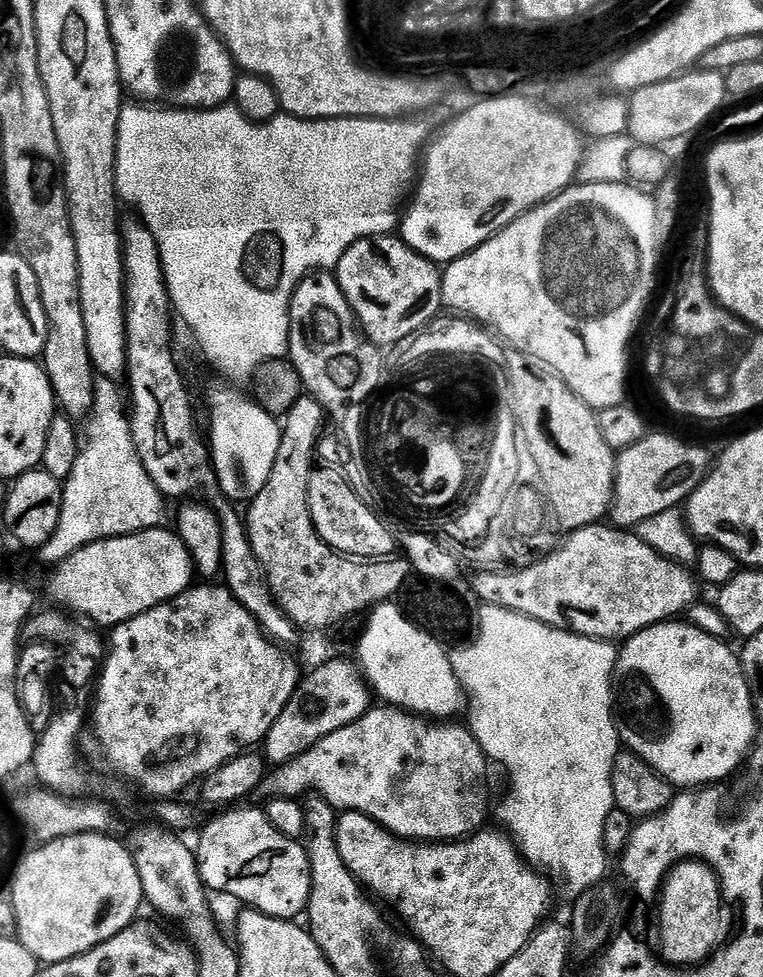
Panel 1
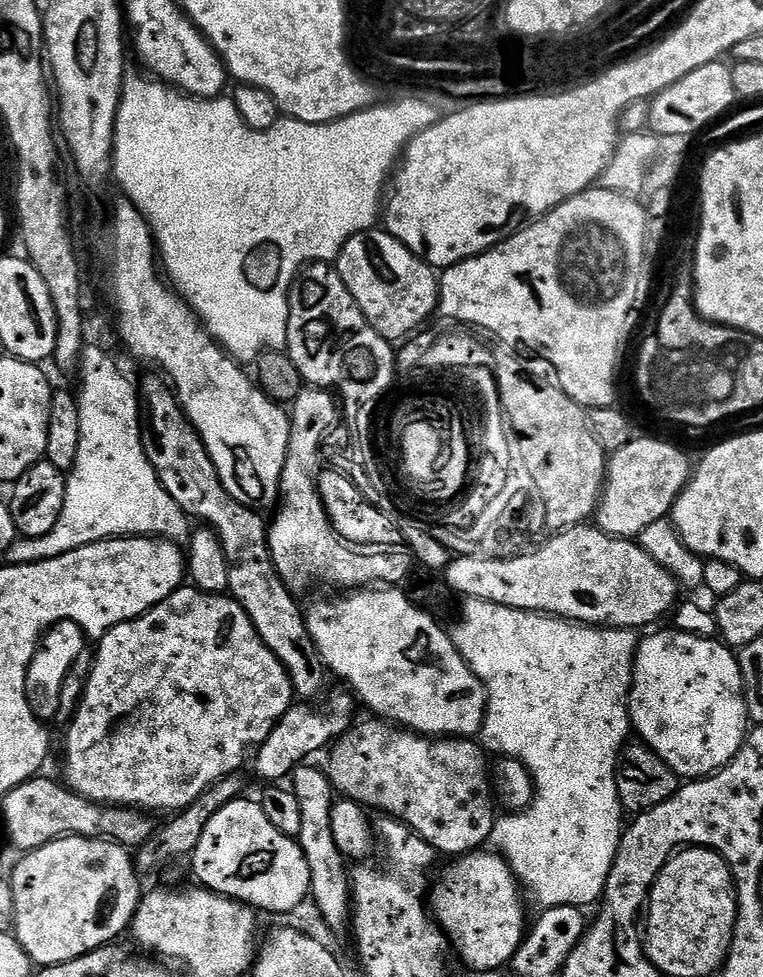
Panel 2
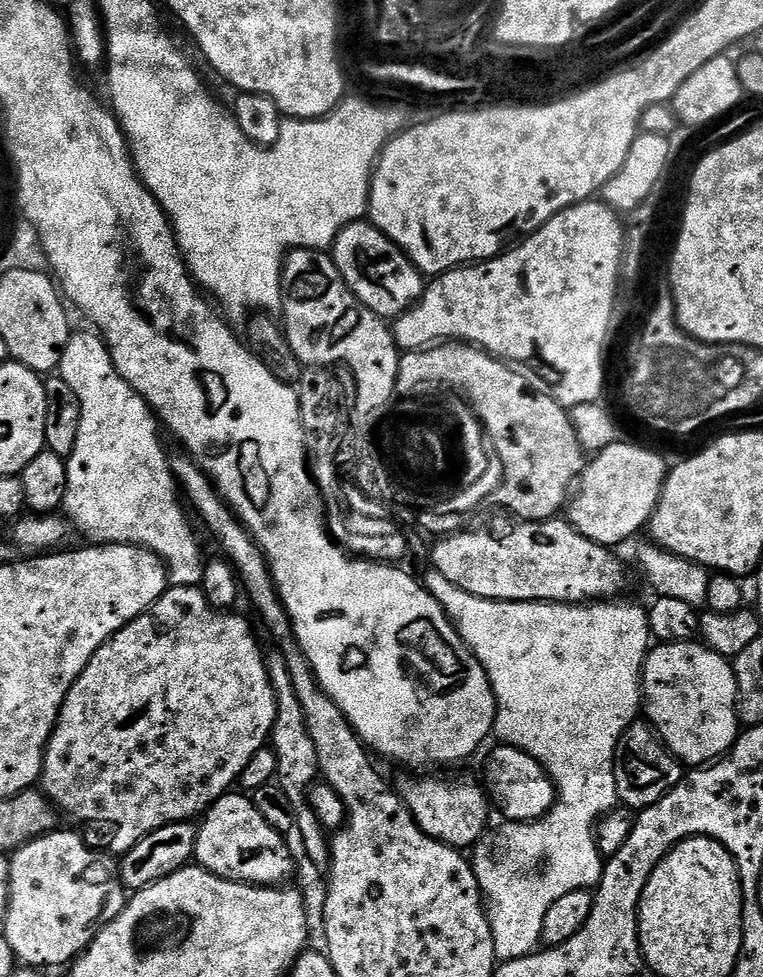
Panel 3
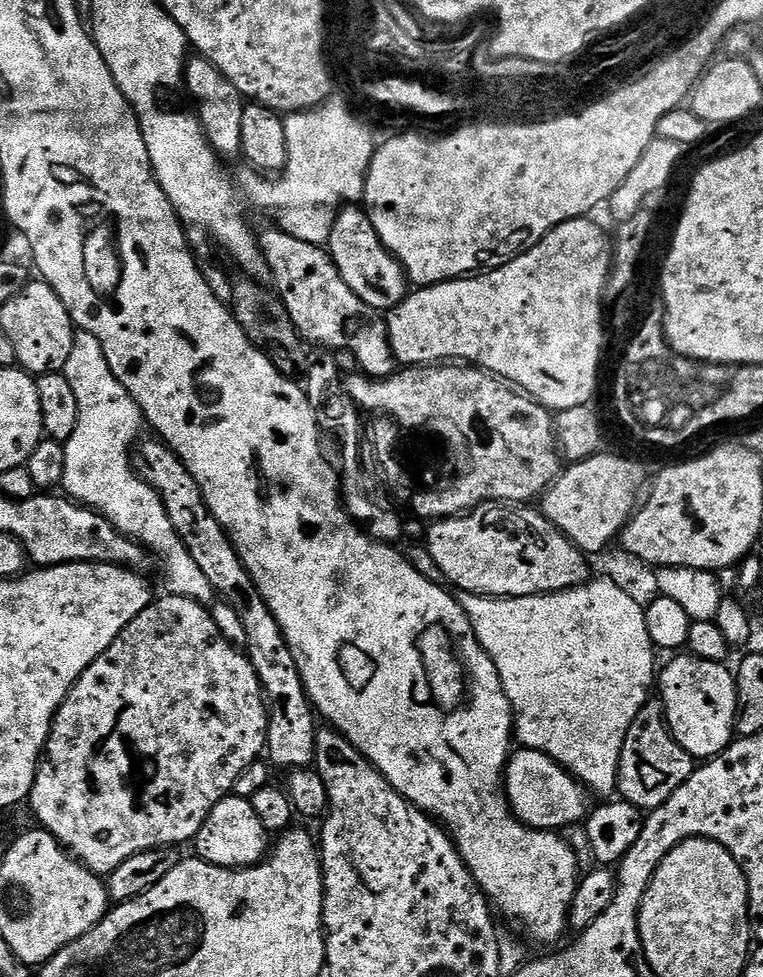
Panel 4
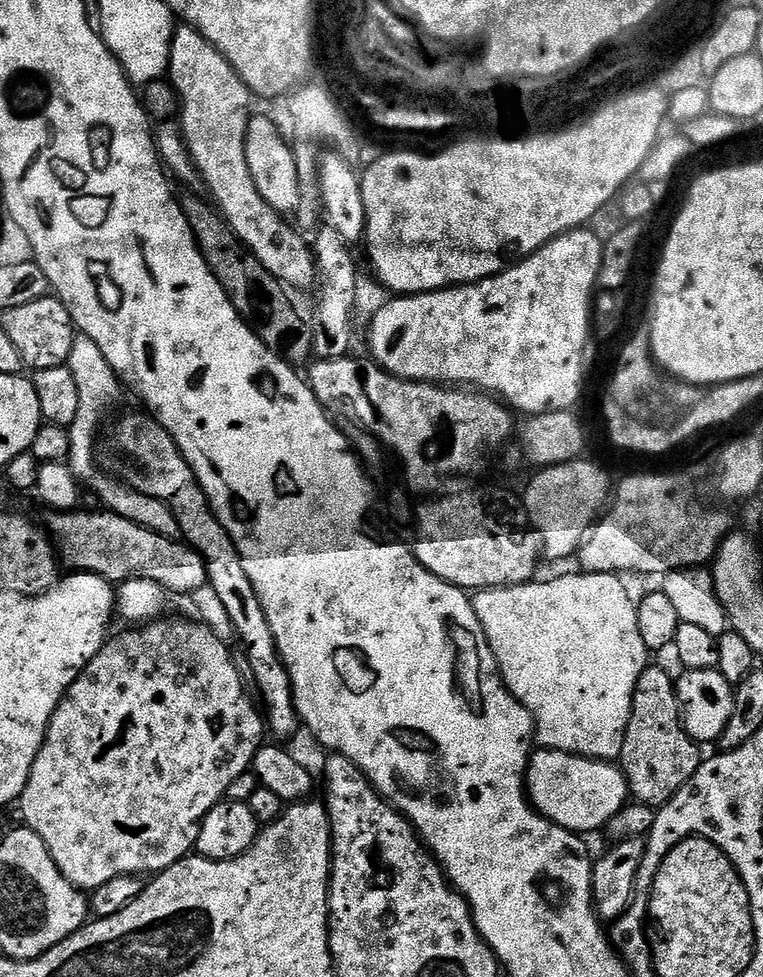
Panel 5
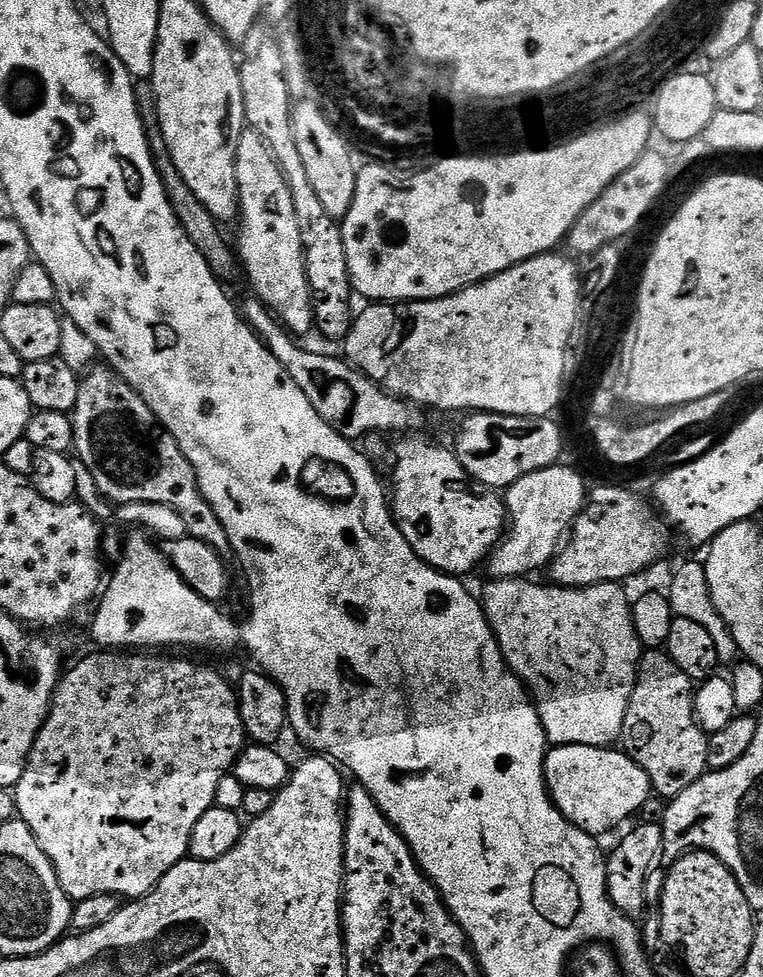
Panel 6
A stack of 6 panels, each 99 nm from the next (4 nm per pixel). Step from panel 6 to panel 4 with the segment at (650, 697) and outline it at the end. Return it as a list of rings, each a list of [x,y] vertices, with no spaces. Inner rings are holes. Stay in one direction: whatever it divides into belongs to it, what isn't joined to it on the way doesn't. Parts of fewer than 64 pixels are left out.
[[[649,699],[648,703],[638,710],[638,718],[630,722],[630,730],[626,730],[626,742],[622,742],[620,765],[616,775],[616,787],[625,801],[641,810],[651,810],[662,806],[690,779],[694,771],[694,758],[682,746],[678,746],[668,722],[664,719],[664,705],[659,699]]]

